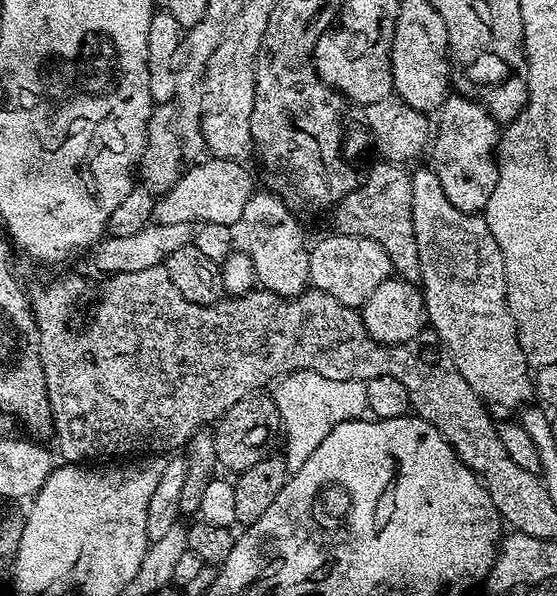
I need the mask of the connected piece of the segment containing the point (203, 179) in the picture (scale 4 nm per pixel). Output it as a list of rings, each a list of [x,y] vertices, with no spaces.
[[[215,157],[209,160],[209,163],[197,162],[192,165],[197,167],[189,166],[181,174],[180,180],[165,195],[155,200],[152,209],[152,218],[155,222],[162,225],[217,223],[227,227],[240,223],[242,213],[246,209],[246,201],[250,201],[254,194],[252,175],[244,168],[243,162]]]

